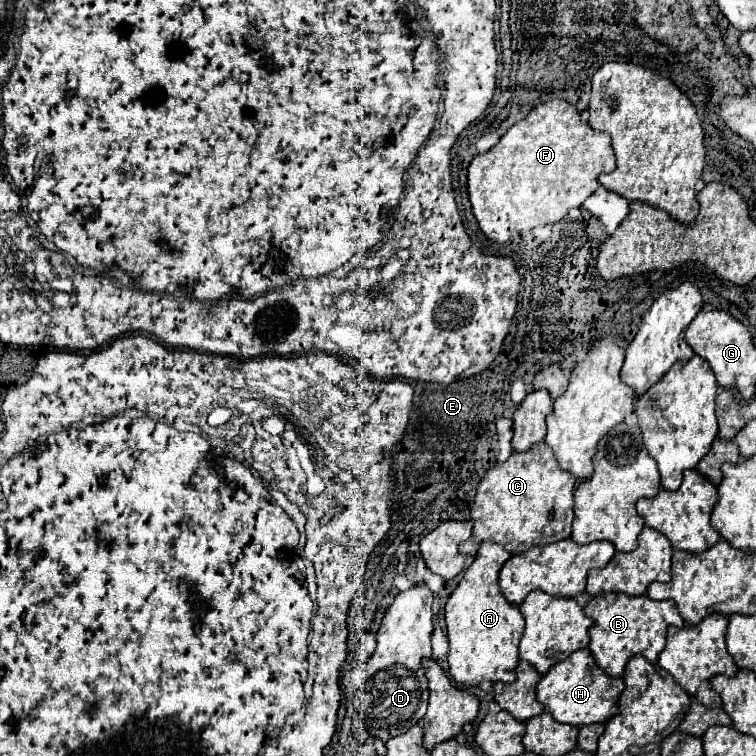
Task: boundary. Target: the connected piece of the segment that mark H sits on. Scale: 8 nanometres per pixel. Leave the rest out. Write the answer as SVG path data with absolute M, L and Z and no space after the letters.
M587 648L573 652L567 660L555 664L537 686L537 700L551 712L551 716L563 724L571 726L587 726L595 722L607 722L611 716L617 714L617 702L623 694L623 680L609 678L599 670L591 652Z

